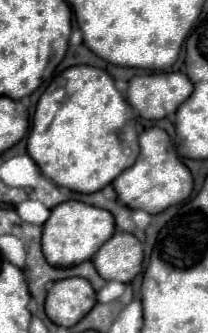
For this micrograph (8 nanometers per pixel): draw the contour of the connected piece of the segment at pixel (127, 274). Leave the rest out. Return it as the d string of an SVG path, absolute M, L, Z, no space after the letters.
M116 233L94 255L92 263L102 279L130 283L142 271L142 243L132 233Z

